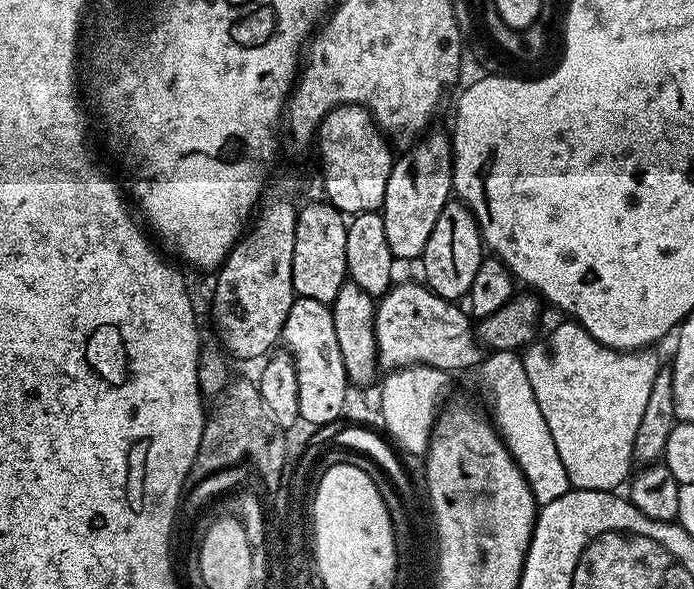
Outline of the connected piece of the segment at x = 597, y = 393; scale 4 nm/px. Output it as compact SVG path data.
M564 323L568 324L558 325L548 340L537 339L523 349L526 374L530 378L530 387L534 389L534 398L538 398L542 418L546 418L546 426L550 426L550 438L554 438L554 446L558 446L558 458L562 458L562 466L566 466L569 485L610 492L619 489L619 484L623 485L629 479L628 464L633 463L634 434L638 434L646 401L650 399L654 378L662 371L662 364L655 351L620 352L602 346L580 324Z

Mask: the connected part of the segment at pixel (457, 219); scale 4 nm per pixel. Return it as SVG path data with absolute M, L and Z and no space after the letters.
M449 198L446 206L442 206L442 214L438 214L438 222L434 222L434 230L430 230L430 242L426 242L422 263L424 263L423 283L437 292L443 300L460 302L467 297L470 286L474 286L474 274L478 274L478 266L486 258L486 245L480 239L480 227L476 215L468 209L468 205L460 198Z

